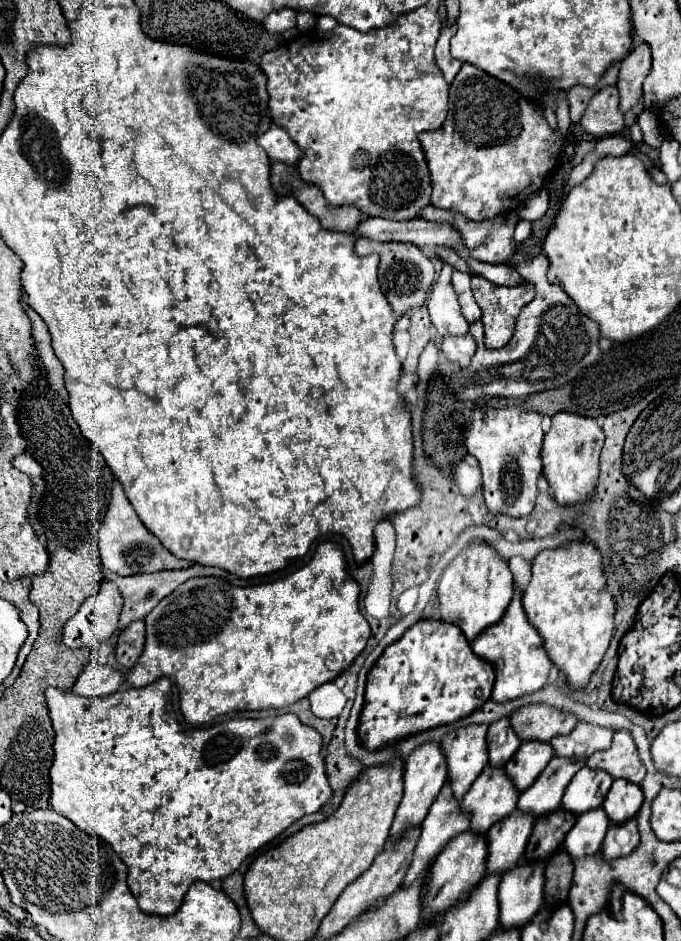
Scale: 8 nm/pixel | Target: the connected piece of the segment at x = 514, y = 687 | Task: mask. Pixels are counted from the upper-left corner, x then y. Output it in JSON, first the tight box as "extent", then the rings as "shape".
{"extent":[472,591,552,703],"shape":[[[520,591],[514,593],[504,619],[500,619],[494,627],[488,627],[472,645],[474,655],[490,661],[496,669],[496,683],[492,689],[492,701],[506,703],[518,697],[524,697],[528,693],[538,691],[548,681],[548,671],[552,669],[552,663],[542,649],[542,637],[538,631],[528,623],[526,613],[520,603]]]}

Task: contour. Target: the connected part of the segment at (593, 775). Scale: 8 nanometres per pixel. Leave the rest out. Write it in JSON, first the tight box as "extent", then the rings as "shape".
{"extent":[560,767,612,815],"shape":[[[582,767],[566,787],[560,809],[570,811],[572,815],[584,815],[586,811],[594,811],[602,807],[602,801],[610,791],[610,785],[612,777],[608,773]]]}

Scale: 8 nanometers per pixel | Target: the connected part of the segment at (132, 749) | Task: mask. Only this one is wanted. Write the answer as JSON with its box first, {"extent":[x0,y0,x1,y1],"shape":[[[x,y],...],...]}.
{"extent":[45,677,332,915],"shape":[[[160,677],[154,683],[140,689],[132,687],[132,689],[116,691],[114,695],[102,697],[102,699],[86,699],[82,695],[74,695],[72,691],[62,691],[54,687],[48,687],[45,691],[47,706],[52,717],[52,727],[56,733],[54,745],[52,745],[54,761],[50,765],[50,807],[66,815],[82,831],[90,835],[98,835],[112,845],[112,849],[122,857],[122,861],[128,867],[128,887],[132,895],[138,899],[140,909],[150,915],[172,915],[182,905],[182,899],[194,881],[210,883],[214,879],[224,879],[226,875],[236,871],[250,853],[270,843],[274,837],[278,837],[284,829],[288,829],[300,817],[316,813],[332,797],[332,787],[328,783],[324,761],[320,755],[322,737],[316,729],[304,725],[296,715],[284,713],[284,715],[264,717],[264,719],[234,717],[234,719],[216,723],[208,729],[186,729],[170,715],[172,713],[170,695],[172,695],[172,681],[168,677]]]}

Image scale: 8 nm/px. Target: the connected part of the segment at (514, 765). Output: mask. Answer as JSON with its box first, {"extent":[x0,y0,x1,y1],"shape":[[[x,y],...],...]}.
{"extent":[504,741,552,793],"shape":[[[526,741],[518,747],[514,757],[504,765],[506,775],[514,783],[514,787],[522,793],[526,791],[538,775],[546,769],[546,763],[552,759],[552,747],[548,743],[532,743]]]}

